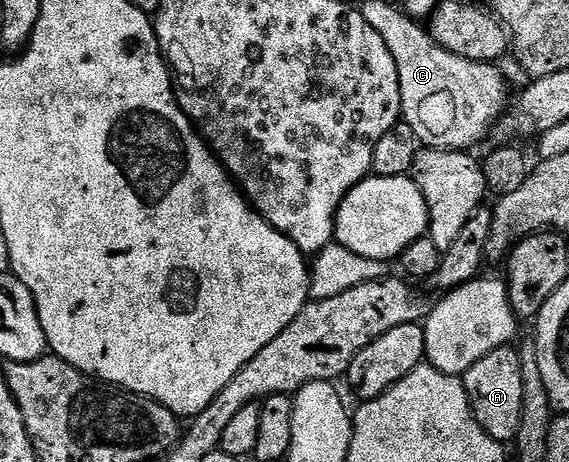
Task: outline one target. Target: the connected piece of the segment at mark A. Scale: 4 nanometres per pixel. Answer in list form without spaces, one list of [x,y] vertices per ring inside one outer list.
[[[507,345],[492,349],[492,353],[480,357],[480,361],[476,361],[476,365],[472,365],[472,369],[461,376],[461,381],[468,393],[468,405],[480,429],[484,429],[484,433],[488,433],[488,437],[497,443],[513,444],[523,408],[523,374],[519,348]]]

